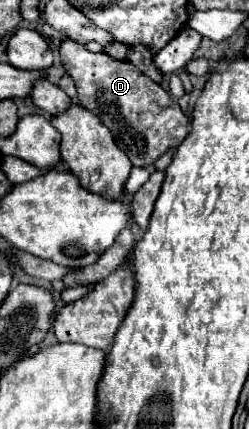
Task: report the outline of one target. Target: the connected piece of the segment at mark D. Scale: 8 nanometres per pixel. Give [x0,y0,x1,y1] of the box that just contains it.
[60,41,188,165]

